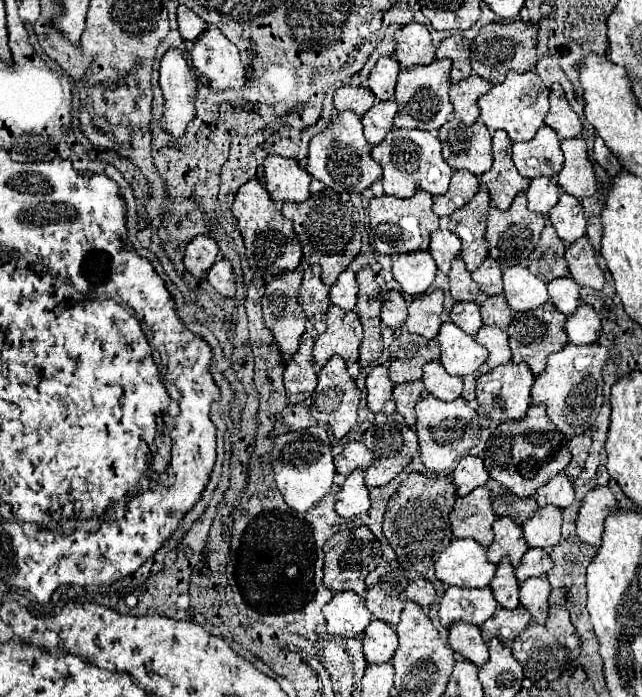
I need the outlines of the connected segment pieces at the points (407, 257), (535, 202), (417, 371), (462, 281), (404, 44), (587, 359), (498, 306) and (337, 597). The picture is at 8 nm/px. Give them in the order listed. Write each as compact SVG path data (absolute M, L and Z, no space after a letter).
M426 250L406 252L394 258L392 274L400 282L404 294L418 296L432 286L436 276L436 264L430 252Z
M540 176L540 178L530 182L526 196L528 196L528 208L546 216L550 212L550 208L556 206L560 190L558 190L558 184L552 178Z
M404 332L390 350L390 380L394 384L422 378L424 364L440 358L440 344L420 334Z
M460 256L452 260L452 270L448 272L448 278L450 278L450 296L456 302L474 302L478 298L480 288L472 280L472 276L466 270L466 264Z
M406 24L396 32L396 60L408 68L414 64L430 64L436 48L432 46L430 30L424 24Z
M568 344L562 350L550 354L546 370L540 376L536 376L536 382L532 386L532 404L546 404L548 416L566 436L584 434L592 428L602 408L602 368L608 362L608 358L610 352L600 344Z
M488 296L482 304L482 320L486 326L498 326L508 328L512 322L512 308L508 306L504 296Z
M336 592L322 612L328 632L336 636L360 636L372 620L364 598L352 592Z

